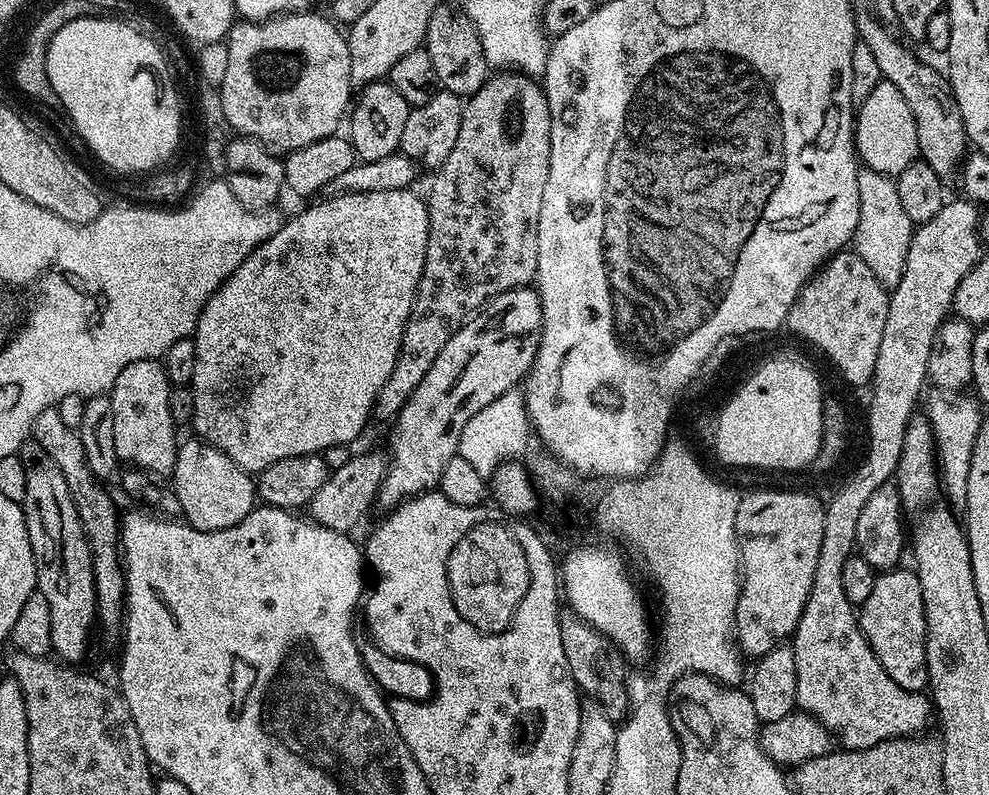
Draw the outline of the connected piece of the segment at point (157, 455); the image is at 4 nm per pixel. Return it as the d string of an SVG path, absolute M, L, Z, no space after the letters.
M139 360L122 374L110 393L113 453L129 465L144 468L160 478L171 477L176 468L176 431L178 425L170 412L170 394L174 385L160 360Z

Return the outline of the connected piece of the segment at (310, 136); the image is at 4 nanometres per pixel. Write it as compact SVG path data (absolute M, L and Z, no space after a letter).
M305 10L271 18L244 18L233 23L226 37L230 54L226 61L226 78L219 88L229 129L261 140L277 154L310 146L310 142L335 136L341 131L354 100L350 50L345 33L327 15L324 16L315 16L312 10Z

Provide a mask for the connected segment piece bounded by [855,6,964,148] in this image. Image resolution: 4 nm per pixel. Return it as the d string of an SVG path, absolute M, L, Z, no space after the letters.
M864 6L857 7L855 14L859 39L866 46L870 46L874 58L880 63L883 79L897 85L898 90L902 90L902 98L906 98L906 102L914 114L914 122L918 126L918 138L921 145L928 147L929 144L932 148L954 147L959 140L962 140L964 123L956 101L952 98L952 90L948 87L947 79L941 73L939 76L930 65L923 64L907 48L909 45L897 35L893 25L878 22L878 18L874 18L869 9Z

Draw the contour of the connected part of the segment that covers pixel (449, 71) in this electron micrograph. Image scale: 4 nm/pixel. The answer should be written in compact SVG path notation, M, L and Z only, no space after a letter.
M441 2L434 14L430 14L422 48L430 54L430 62L434 62L437 85L455 96L470 98L478 89L489 83L490 67L483 53L478 30L472 25L472 19L465 16L463 8L452 4Z

